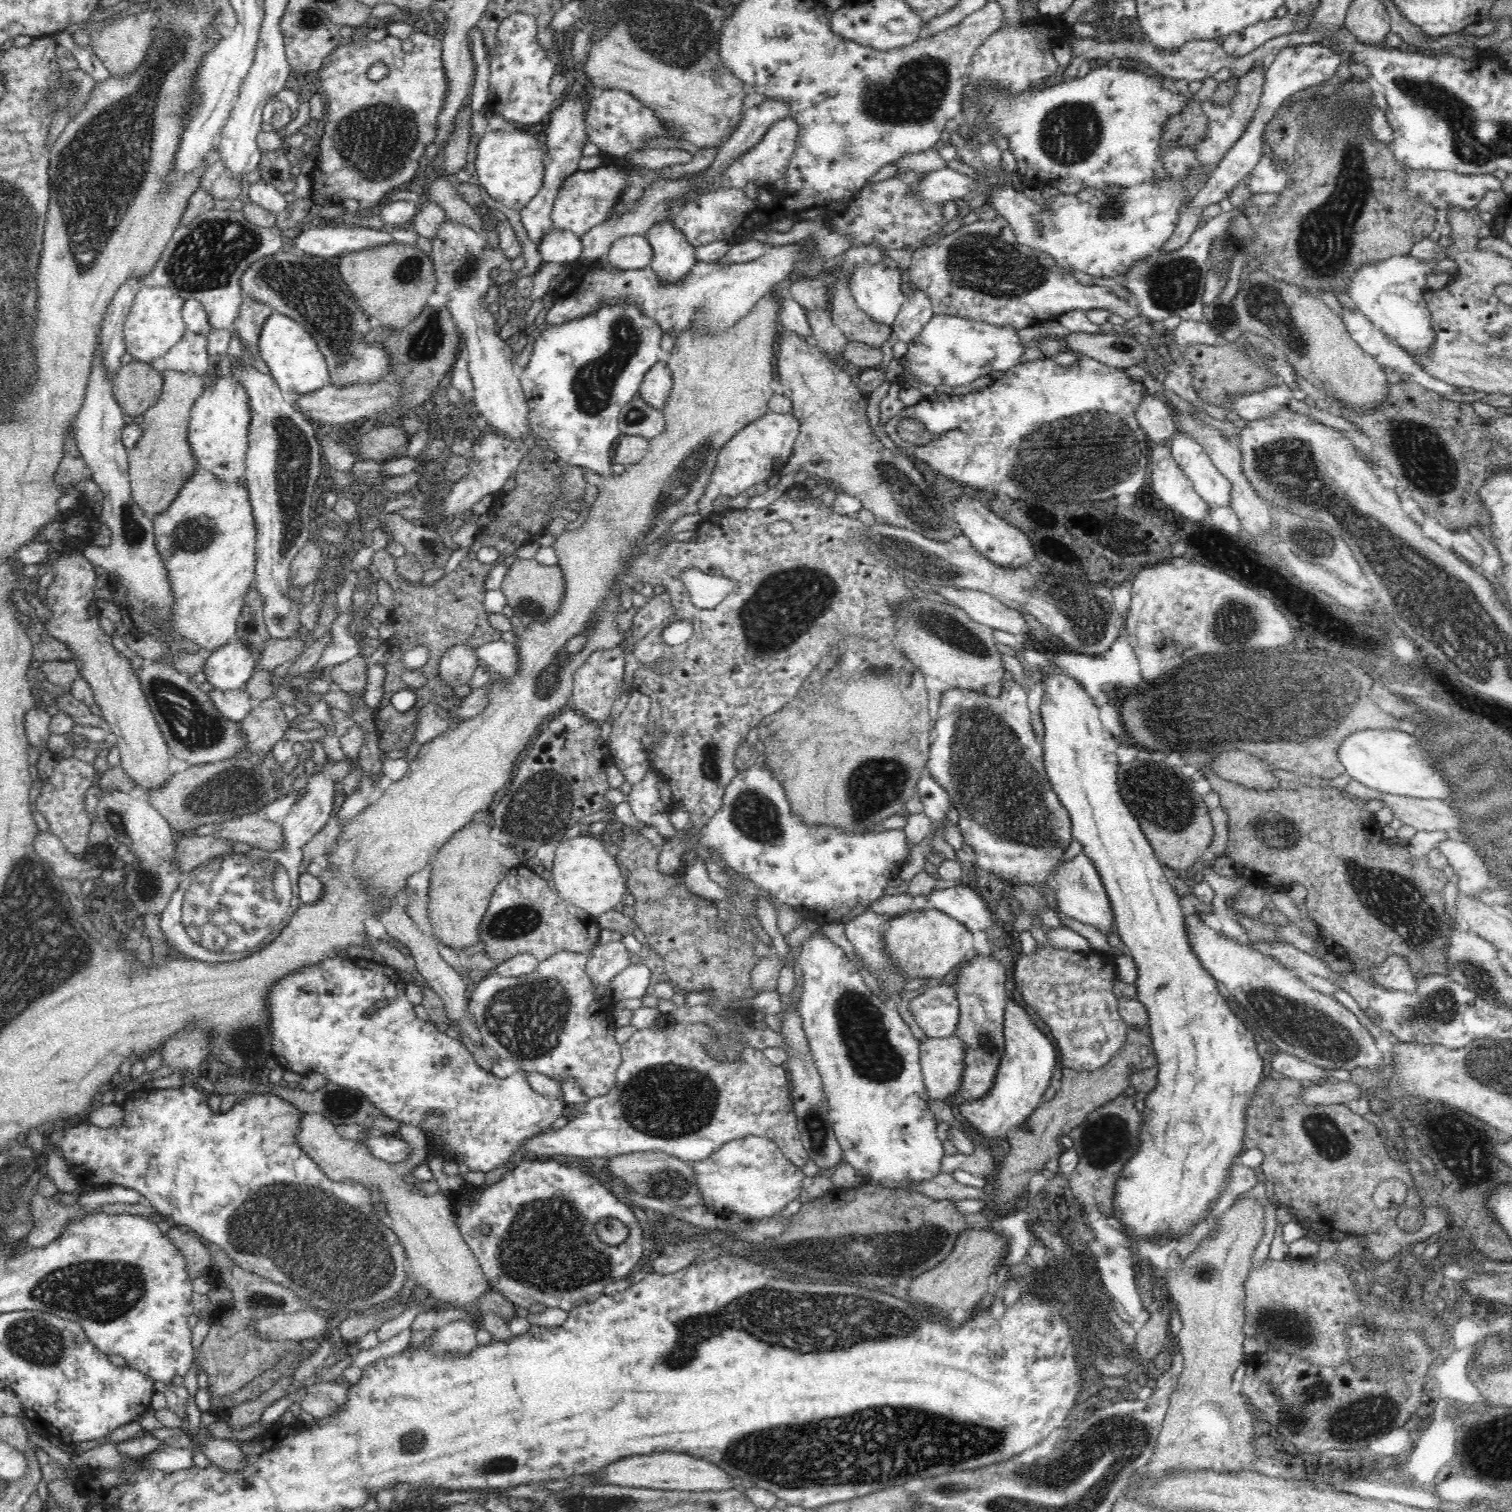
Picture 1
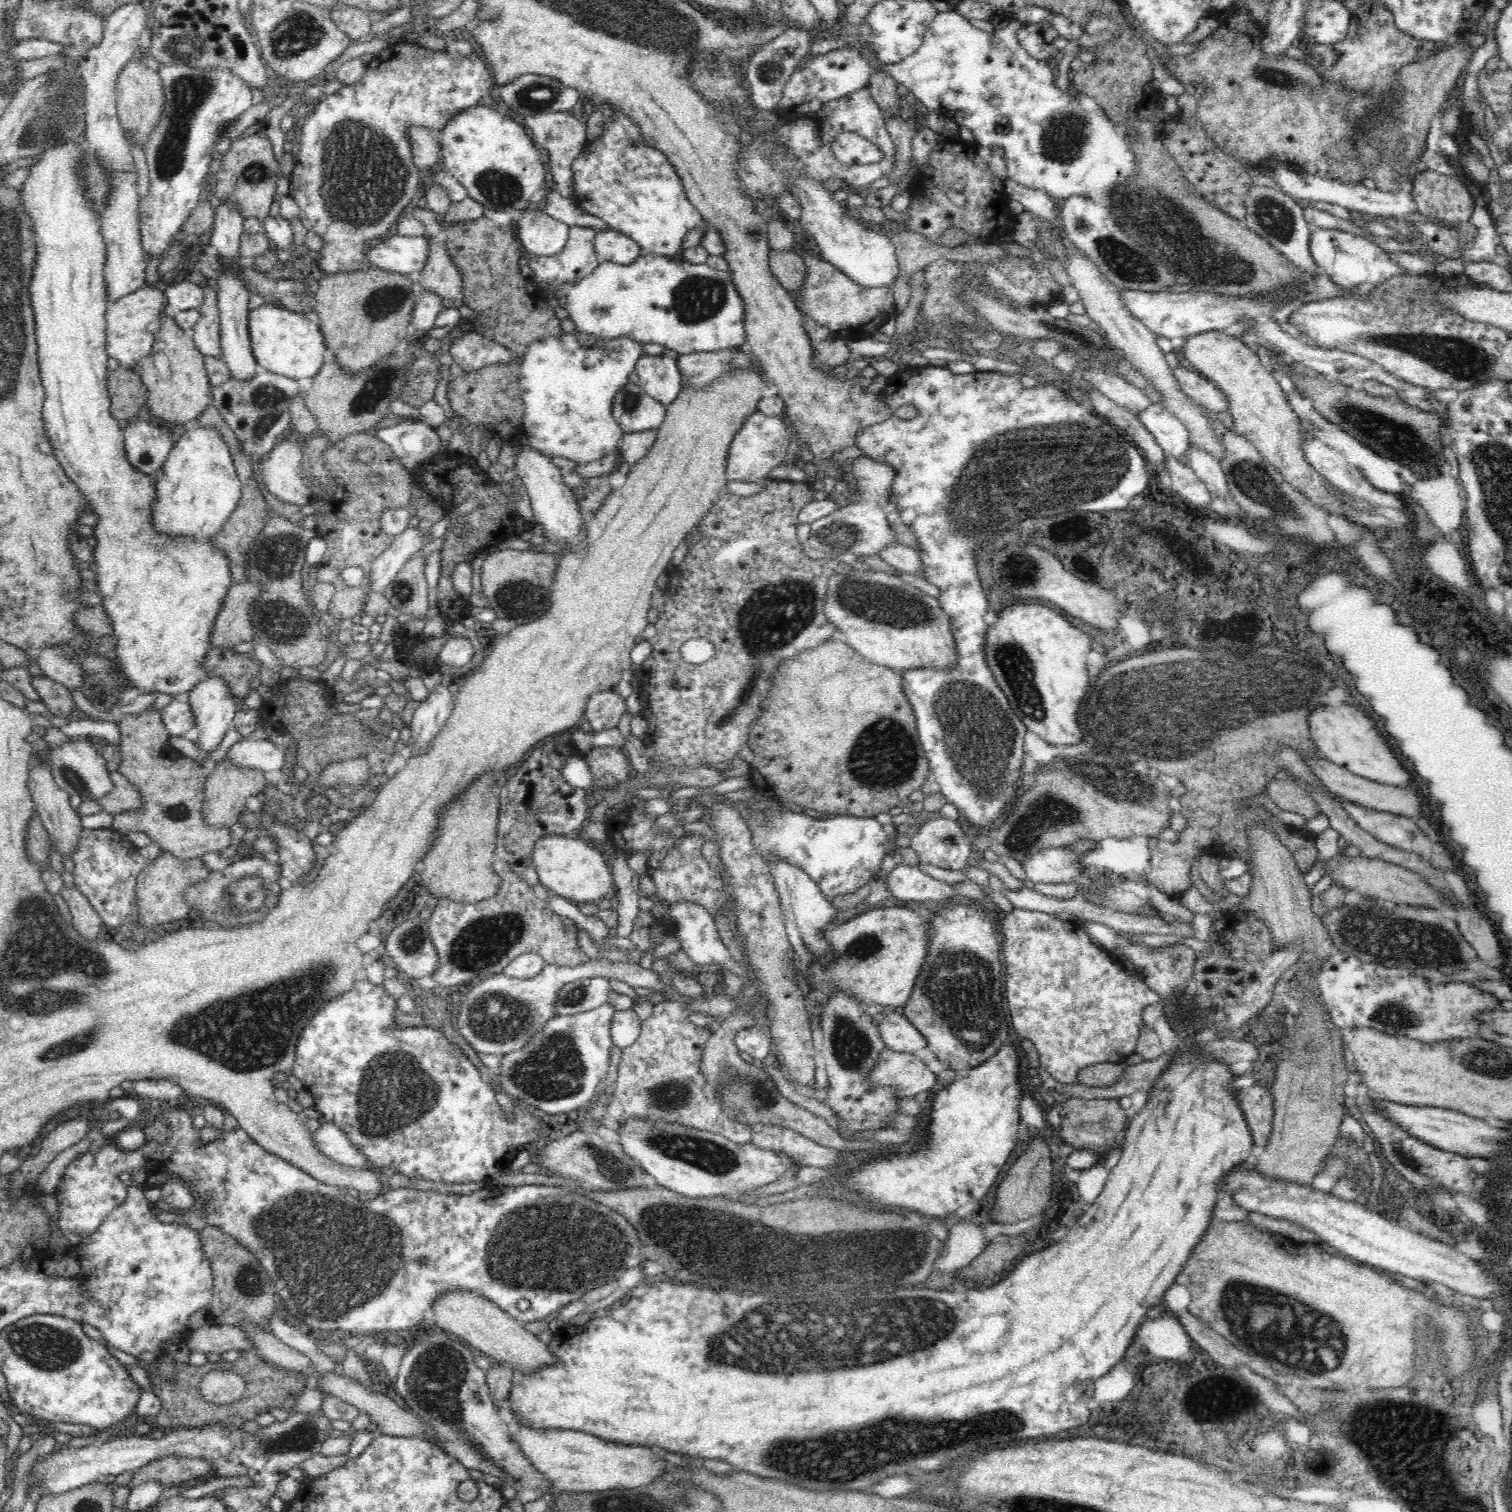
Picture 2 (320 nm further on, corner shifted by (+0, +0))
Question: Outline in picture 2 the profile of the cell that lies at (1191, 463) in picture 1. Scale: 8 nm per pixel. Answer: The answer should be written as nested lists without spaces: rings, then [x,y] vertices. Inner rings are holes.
[[[1152,403],[1152,406],[1148,406],[1146,410],[1142,410],[1142,414],[1137,414],[1137,416],[1144,429],[1154,436],[1166,455],[1174,456],[1179,462],[1183,462],[1185,466],[1188,464],[1186,454],[1190,450],[1190,433],[1178,417],[1169,412],[1162,403]]]

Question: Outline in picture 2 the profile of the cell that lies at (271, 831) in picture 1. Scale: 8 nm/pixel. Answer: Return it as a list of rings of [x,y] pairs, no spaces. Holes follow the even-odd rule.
[[[150,705],[141,713],[121,715],[118,726],[122,757],[119,771],[140,793],[142,804],[139,809],[113,815],[111,828],[124,835],[130,831],[144,832],[163,853],[171,852],[182,860],[202,858],[208,852],[228,848],[232,842],[230,827],[214,828],[203,819],[207,769],[192,759],[171,760],[164,754],[169,732],[162,722],[161,711],[153,711]]]

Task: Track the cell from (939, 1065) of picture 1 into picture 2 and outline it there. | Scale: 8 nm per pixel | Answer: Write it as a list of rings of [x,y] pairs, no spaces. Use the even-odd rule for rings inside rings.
[[[890,1049],[880,1051],[878,1060],[873,1066],[873,1070],[867,1076],[871,1084],[875,1086],[891,1086],[895,1088],[895,1096],[914,1097],[918,1092],[928,1091],[936,1082],[934,1074],[914,1053],[894,1052]]]

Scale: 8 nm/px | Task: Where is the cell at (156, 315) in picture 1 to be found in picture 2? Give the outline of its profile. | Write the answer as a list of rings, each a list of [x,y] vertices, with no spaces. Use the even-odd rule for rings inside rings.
[[[144,285],[136,292],[108,304],[105,312],[107,355],[116,358],[120,367],[132,369],[138,366],[142,359],[151,354],[154,337],[160,330],[161,316],[166,312],[166,306],[168,301],[165,292],[150,285]]]

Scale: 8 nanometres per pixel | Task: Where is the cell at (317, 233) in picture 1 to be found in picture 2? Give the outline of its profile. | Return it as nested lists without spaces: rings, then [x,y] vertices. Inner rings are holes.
[[[422,236],[385,238],[379,245],[366,250],[368,262],[388,272],[408,275],[420,272],[428,260],[428,239]]]

